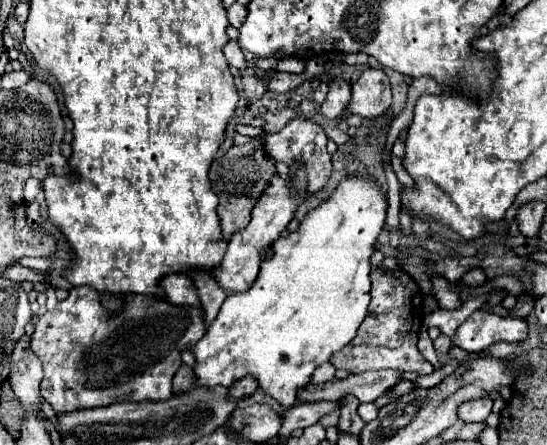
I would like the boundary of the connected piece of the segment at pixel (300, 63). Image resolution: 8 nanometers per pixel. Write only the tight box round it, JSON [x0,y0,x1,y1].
[274,58,304,72]

